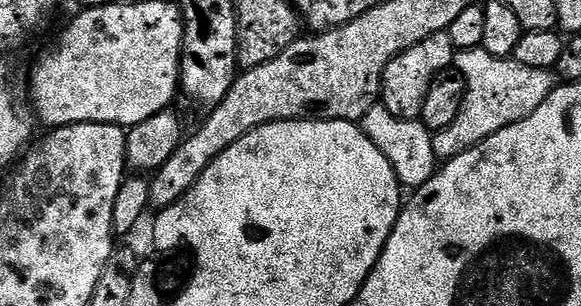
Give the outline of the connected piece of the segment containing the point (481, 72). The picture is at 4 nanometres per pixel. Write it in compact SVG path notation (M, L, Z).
M483 48L459 51L454 58L454 70L464 78L466 96L462 100L462 112L458 112L454 124L432 135L437 160L456 158L482 140L494 136L494 132L510 124L518 124L518 120L526 120L526 116L534 113L558 85L551 70L526 68L512 58L495 58Z

